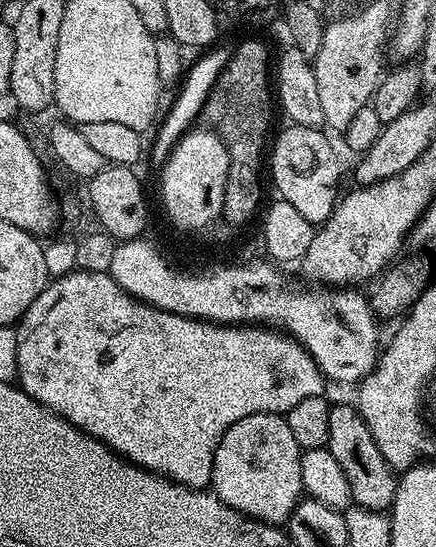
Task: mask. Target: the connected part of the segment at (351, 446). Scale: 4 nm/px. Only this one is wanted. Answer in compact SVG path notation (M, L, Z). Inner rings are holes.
M335 402L330 408L328 429L330 436L326 447L344 469L353 506L361 507L363 511L389 512L398 492L399 476L384 459L384 453L380 453L380 445L376 445L376 437L372 437L372 429L364 421L357 406L350 404L349 407L346 403Z

